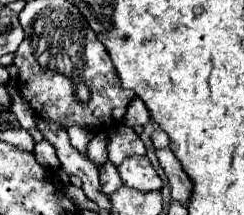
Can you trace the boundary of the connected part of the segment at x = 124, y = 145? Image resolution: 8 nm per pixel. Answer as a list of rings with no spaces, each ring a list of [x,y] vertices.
[[[118,125],[112,133],[110,133],[110,139],[108,139],[108,159],[112,165],[120,165],[126,157],[130,155],[144,155],[146,149],[144,149],[144,143],[142,139],[126,125]]]

